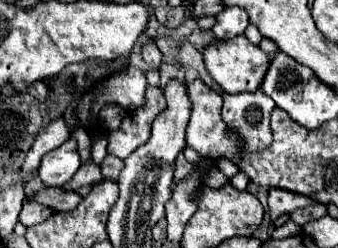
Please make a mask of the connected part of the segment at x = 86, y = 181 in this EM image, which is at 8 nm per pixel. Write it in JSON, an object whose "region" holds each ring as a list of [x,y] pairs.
{"region":[[[85,161],[85,163],[81,163],[77,175],[67,183],[65,190],[77,191],[79,187],[91,187],[91,185],[99,183],[101,179],[103,179],[103,177],[101,177],[101,169],[99,169],[99,165],[93,163],[93,161]]]}

